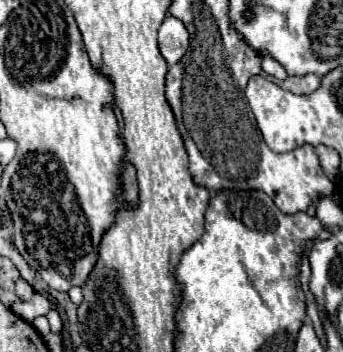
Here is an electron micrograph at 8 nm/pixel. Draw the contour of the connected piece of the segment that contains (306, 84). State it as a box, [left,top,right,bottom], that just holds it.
[284,74,320,94]

